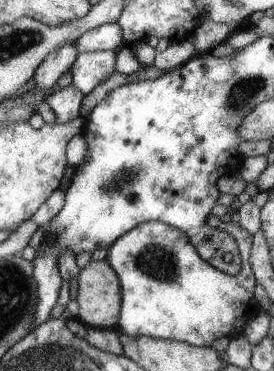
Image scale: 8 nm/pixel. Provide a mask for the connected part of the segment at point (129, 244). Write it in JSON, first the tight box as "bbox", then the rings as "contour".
{"bbox":[105,215,258,348],"contour":[[[211,215],[207,220],[207,225],[216,228],[220,231],[225,231],[229,233],[237,243],[240,255],[241,255],[241,267],[240,273],[238,275],[230,275],[224,273],[215,267],[212,267],[212,264],[209,264],[207,260],[203,259],[203,256],[192,247],[191,240],[188,241],[188,236],[183,231],[180,231],[180,228],[175,228],[166,223],[158,221],[148,221],[142,223],[139,226],[134,227],[132,230],[127,231],[126,234],[118,238],[110,247],[108,247],[107,257],[105,260],[111,264],[114,268],[116,275],[119,276],[119,282],[122,284],[122,306],[119,313],[119,323],[116,329],[128,337],[154,337],[154,339],[166,339],[168,341],[180,341],[194,346],[200,346],[205,348],[210,348],[213,341],[220,339],[220,337],[228,337],[229,339],[234,338],[242,333],[243,327],[246,325],[246,322],[249,319],[254,319],[256,313],[258,313],[258,303],[256,298],[254,298],[254,287],[256,287],[256,279],[254,279],[254,273],[252,273],[252,267],[250,267],[250,253],[253,243],[253,235],[250,235],[246,229],[240,227],[238,223],[235,222],[222,222],[218,216]]]}

